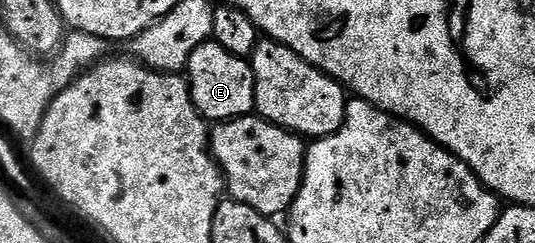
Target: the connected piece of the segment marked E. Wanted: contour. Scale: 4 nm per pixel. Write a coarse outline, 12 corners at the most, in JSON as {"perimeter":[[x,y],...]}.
{"perimeter":[[197,46],[185,69],[208,122],[255,112],[250,59]]}

